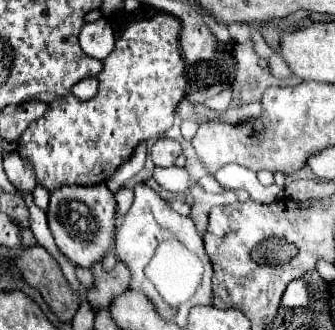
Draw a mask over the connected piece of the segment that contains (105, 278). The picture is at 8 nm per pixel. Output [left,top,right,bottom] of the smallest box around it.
[87,261,131,311]

